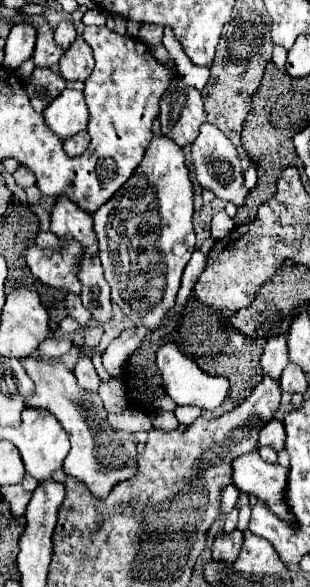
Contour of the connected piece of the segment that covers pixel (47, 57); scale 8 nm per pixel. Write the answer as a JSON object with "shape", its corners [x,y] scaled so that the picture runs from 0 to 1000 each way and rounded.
{"shape":[[[106,29],[106,43],[119,49],[119,77],[113,77],[113,90],[106,90],[113,111],[119,114],[184,111],[197,94],[210,90],[210,83],[171,70],[171,53],[139,29]]]}

